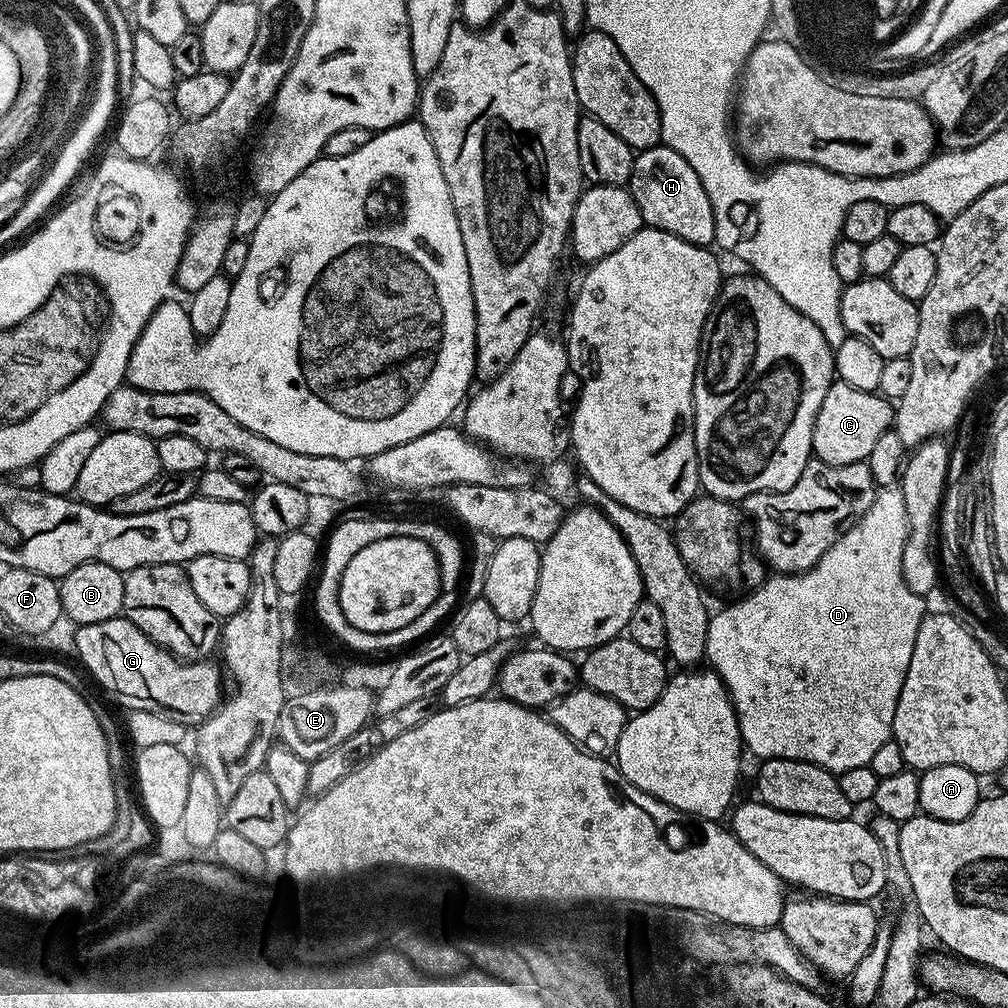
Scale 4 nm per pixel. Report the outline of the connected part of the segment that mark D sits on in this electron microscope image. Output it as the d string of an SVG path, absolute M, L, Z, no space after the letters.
M884 486L879 489L866 514L841 531L840 537L833 542L830 550L818 558L818 562L805 572L791 574L772 574L765 579L759 588L749 591L745 600L724 608L721 612L713 611L708 617L706 630L706 650L704 651L711 671L723 682L726 695L732 699L732 705L738 718L738 730L743 747L761 761L774 758L801 760L822 766L826 771L839 774L846 770L854 770L858 766L868 766L874 753L892 739L892 723L894 710L898 706L898 694L902 694L902 682L906 682L906 670L910 670L910 654L914 654L914 638L918 634L918 626L926 615L925 597L914 594L910 586L902 578L902 552L906 550L908 541L908 519L906 518L906 502L902 499L899 486Z

